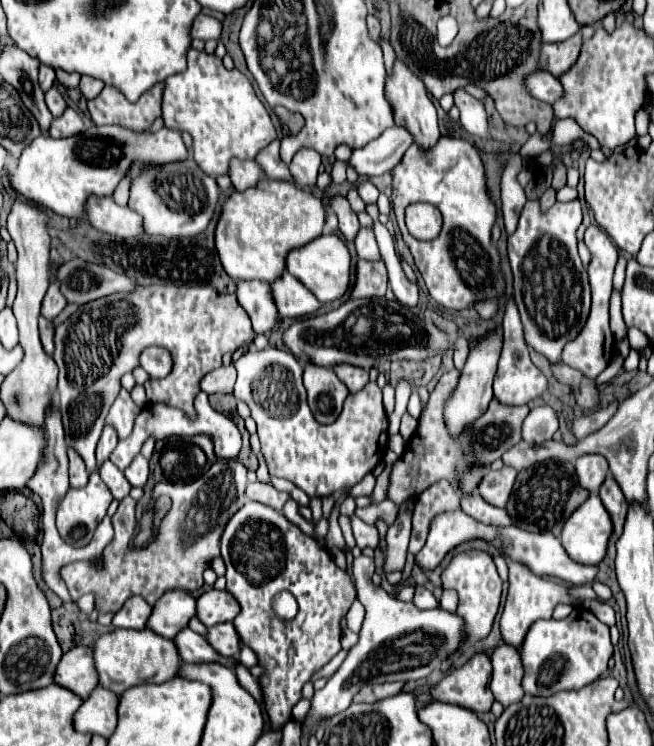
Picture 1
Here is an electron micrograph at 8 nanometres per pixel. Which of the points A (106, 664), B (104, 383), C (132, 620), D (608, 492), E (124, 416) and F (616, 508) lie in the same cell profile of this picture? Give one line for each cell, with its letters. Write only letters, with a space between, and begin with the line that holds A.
A
B
C
D F
E

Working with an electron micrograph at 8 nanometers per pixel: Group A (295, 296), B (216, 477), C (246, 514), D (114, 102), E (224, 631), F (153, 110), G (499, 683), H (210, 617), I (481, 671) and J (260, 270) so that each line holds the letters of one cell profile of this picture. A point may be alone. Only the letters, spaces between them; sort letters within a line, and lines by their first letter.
A
B
C
D F
E
G
H
I
J

